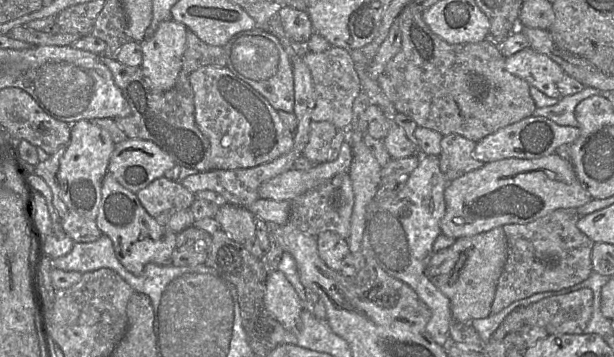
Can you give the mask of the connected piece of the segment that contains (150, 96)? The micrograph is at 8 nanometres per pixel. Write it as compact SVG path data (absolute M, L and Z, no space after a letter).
M103 55L101 60L111 71L115 84L130 106L128 116L114 118L128 138L154 142L181 167L196 169L199 172L216 169L211 160L210 142L195 122L190 74L181 70L175 85L168 91L162 92L151 87L140 66L127 66L115 58Z

